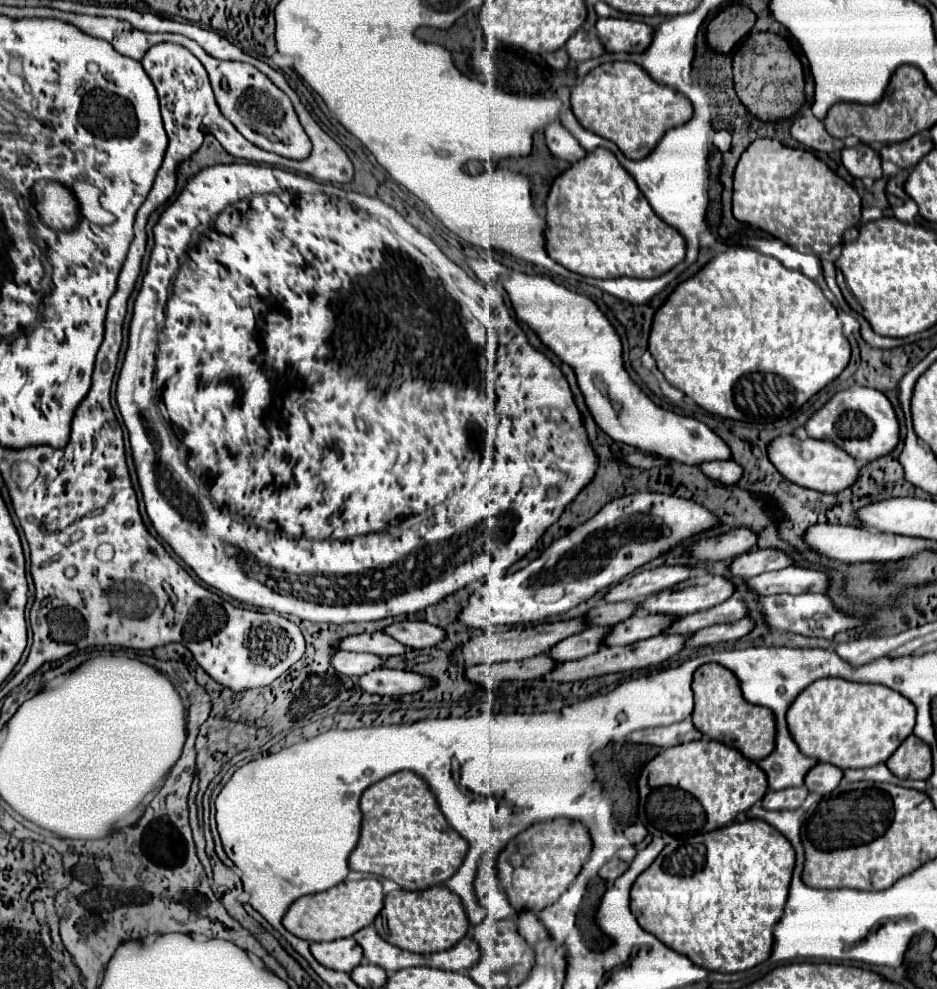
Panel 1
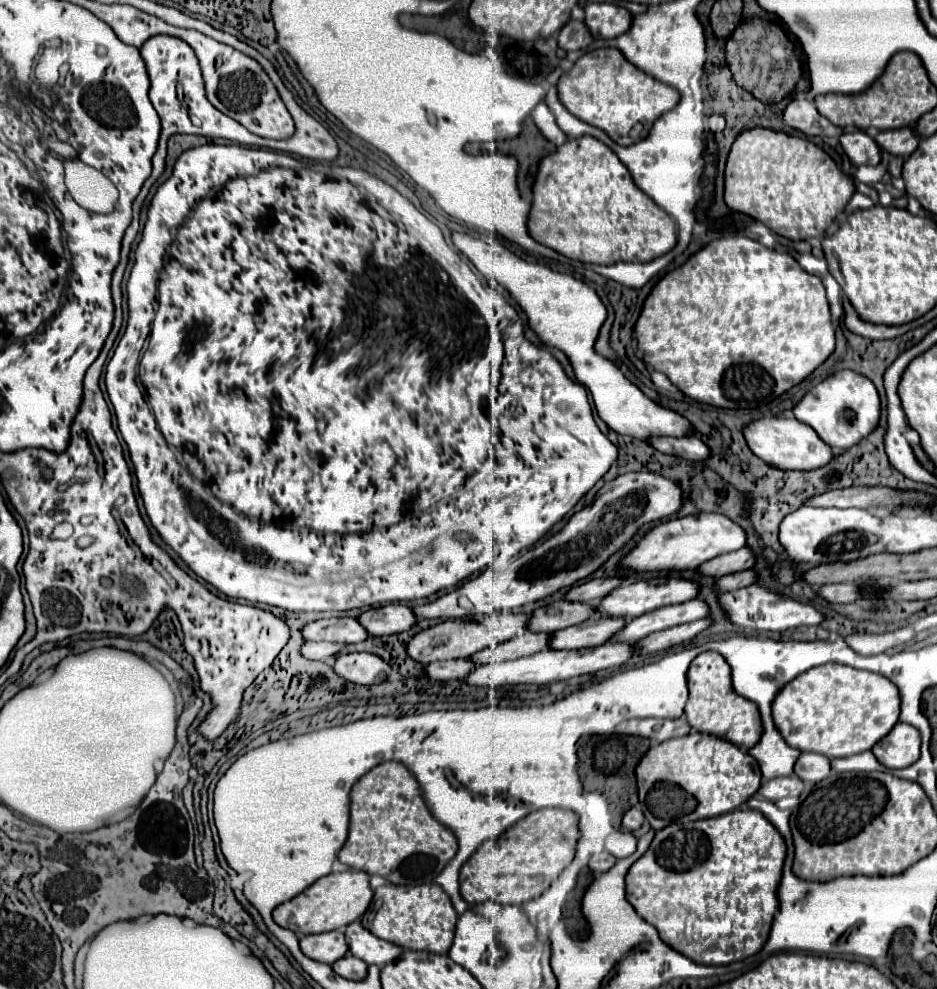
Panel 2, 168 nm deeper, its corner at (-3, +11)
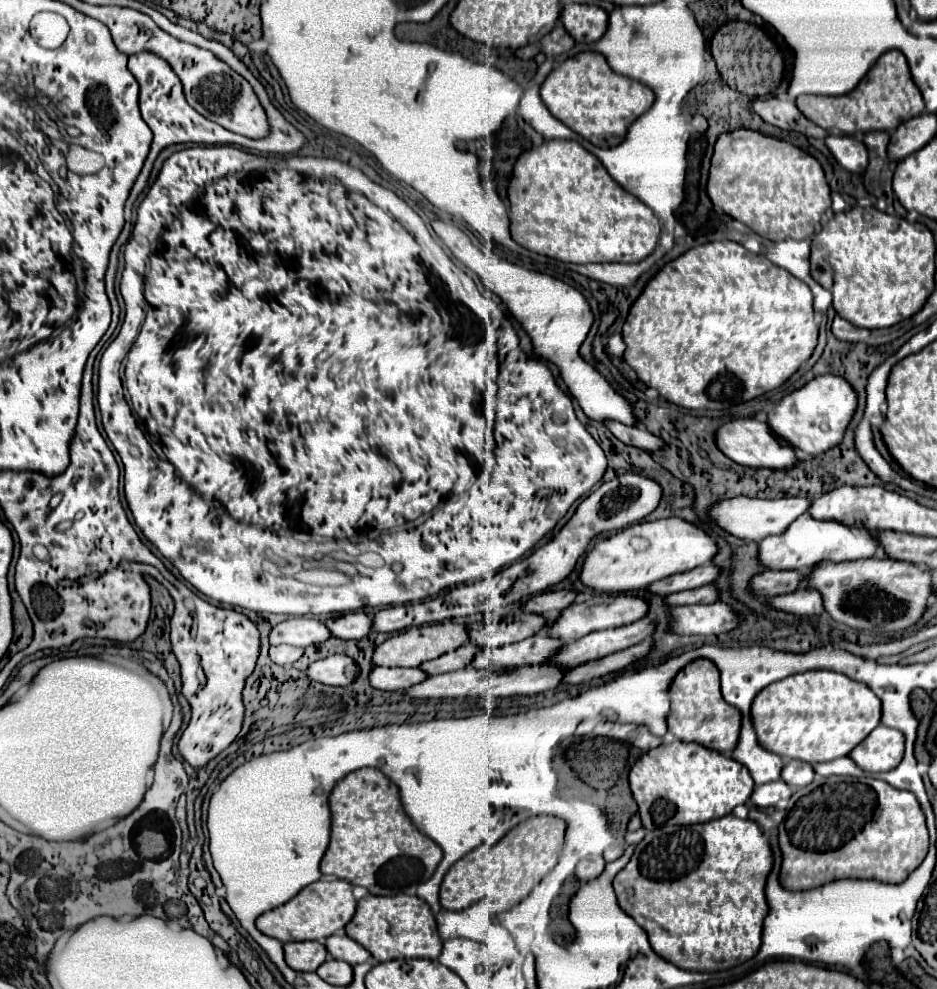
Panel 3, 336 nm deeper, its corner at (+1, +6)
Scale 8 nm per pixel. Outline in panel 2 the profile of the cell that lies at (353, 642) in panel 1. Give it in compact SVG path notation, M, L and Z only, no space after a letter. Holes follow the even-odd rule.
M328 618L304 626L304 640L328 640L338 644L354 644L368 640L368 630L356 618Z

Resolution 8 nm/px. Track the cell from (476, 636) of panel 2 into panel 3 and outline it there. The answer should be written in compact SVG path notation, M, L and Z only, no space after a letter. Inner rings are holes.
M436 623L436 625L412 627L400 635L386 639L384 643L376 645L376 649L372 653L372 663L378 667L418 667L420 663L436 659L466 643L468 643L468 633L462 625L456 625L456 623Z

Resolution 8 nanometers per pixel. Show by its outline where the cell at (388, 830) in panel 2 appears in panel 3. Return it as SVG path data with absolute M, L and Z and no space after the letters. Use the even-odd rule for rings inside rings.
M356 769L330 791L332 813L330 845L322 857L320 873L336 875L352 885L362 885L372 895L416 893L416 885L432 877L442 859L442 849L424 837L406 817L398 787L378 769Z

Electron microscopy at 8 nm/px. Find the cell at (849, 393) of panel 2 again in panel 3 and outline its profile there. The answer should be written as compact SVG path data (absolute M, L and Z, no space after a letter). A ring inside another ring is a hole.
M820 375L808 381L804 387L788 393L780 399L774 411L768 415L768 425L776 437L808 455L820 455L836 447L844 429L856 411L856 393L850 383L838 375Z

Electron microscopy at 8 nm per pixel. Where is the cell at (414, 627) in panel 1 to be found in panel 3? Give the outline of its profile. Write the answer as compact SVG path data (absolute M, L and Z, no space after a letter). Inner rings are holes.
M358 611L358 613L346 613L334 619L326 619L324 625L328 625L328 631L338 639L360 639L370 633L372 621L366 613Z

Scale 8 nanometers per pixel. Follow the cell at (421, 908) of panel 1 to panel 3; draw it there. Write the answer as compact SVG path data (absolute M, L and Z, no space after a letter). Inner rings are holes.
M366 895L358 899L356 913L352 921L346 925L346 935L360 943L376 963L388 959L408 959L408 957L422 957L422 959L438 959L442 949L442 939L436 931L436 919L430 907L418 899L416 895L390 895L390 897L376 897Z

